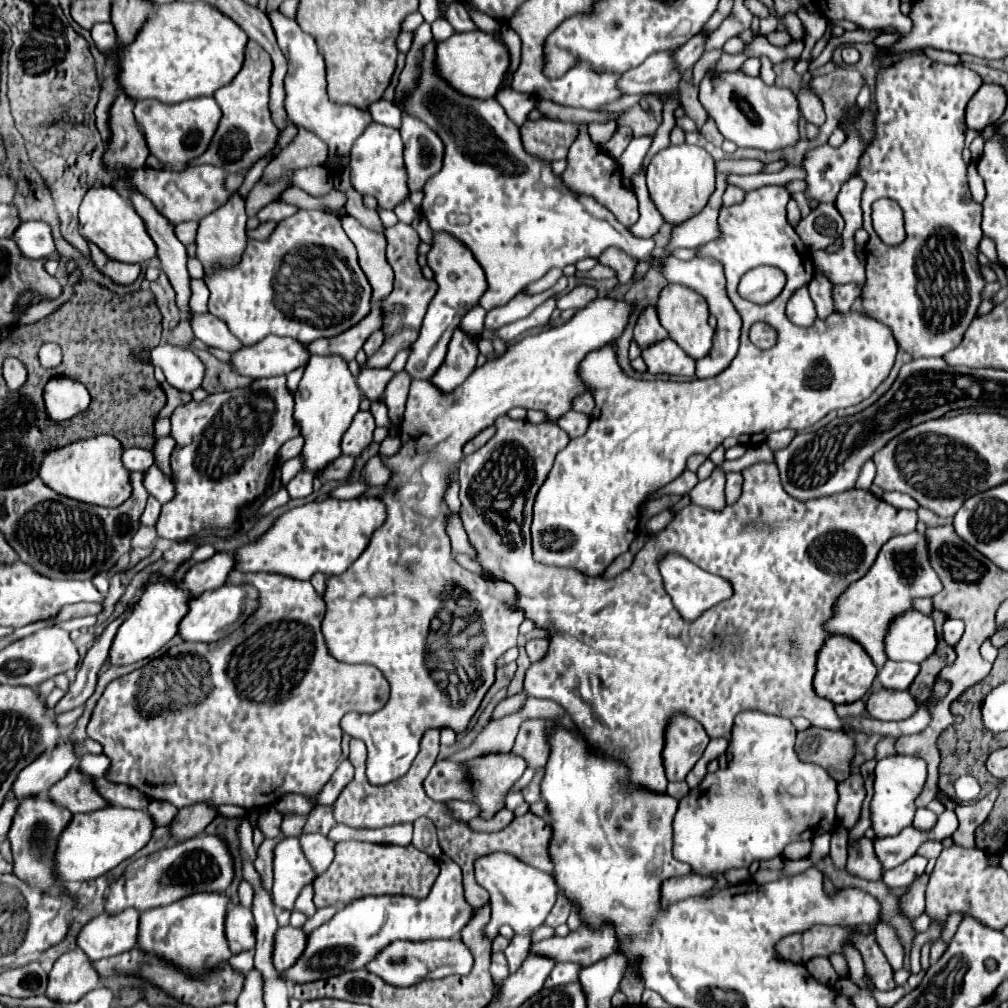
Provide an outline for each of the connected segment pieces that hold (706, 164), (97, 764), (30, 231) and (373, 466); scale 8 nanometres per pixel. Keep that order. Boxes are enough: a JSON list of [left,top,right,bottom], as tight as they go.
[[647,144,715,224],[77,754,109,778],[13,220,55,258],[363,456,391,486]]

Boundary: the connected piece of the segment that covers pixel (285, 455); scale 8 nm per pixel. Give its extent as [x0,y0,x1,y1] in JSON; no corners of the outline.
[279,436,303,462]

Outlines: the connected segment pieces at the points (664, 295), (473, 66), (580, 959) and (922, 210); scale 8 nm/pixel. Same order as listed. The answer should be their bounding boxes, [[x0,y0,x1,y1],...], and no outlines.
[[657,284,715,360],[437,30,509,98],[529,924,617,966],[857,54,983,358]]

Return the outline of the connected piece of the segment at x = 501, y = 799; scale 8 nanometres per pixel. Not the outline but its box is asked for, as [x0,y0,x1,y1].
[465,754,525,818]

